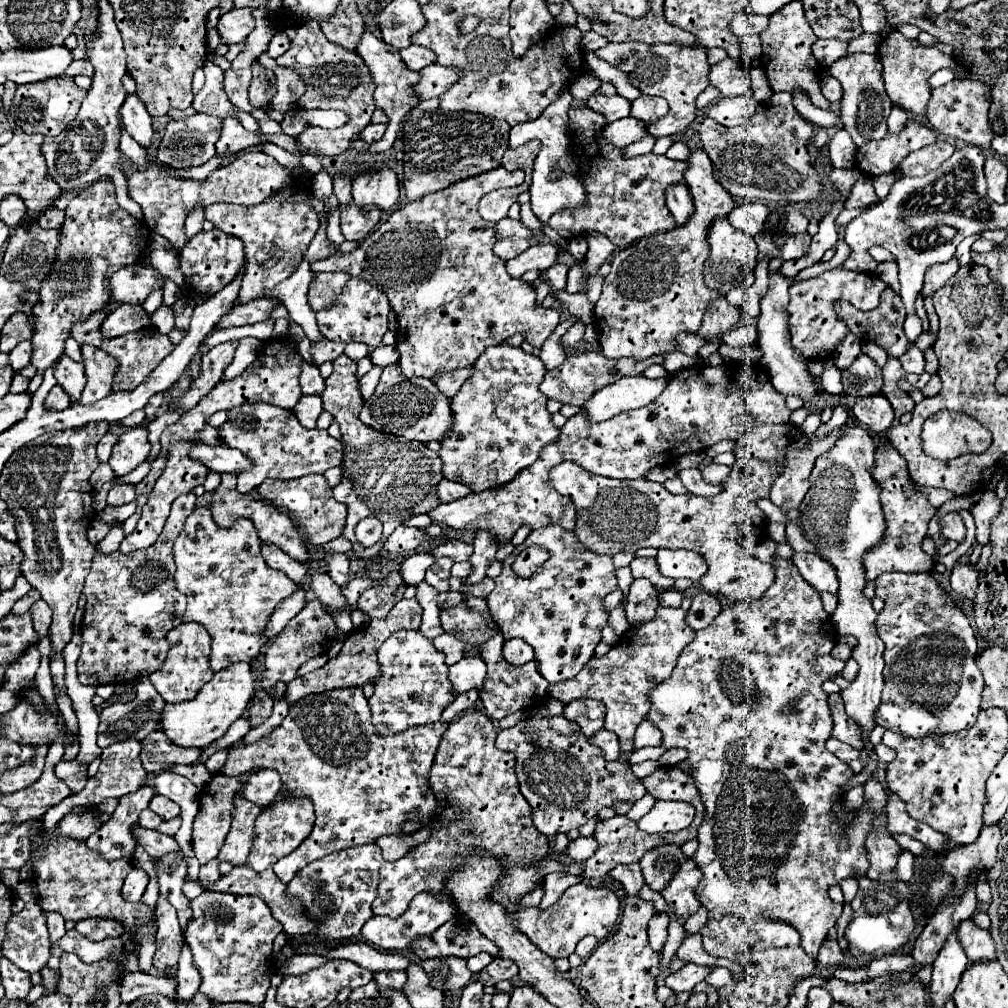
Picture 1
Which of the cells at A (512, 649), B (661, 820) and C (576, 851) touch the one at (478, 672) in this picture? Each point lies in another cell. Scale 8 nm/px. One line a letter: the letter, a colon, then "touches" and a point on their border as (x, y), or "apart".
A: apart
B: apart
C: apart

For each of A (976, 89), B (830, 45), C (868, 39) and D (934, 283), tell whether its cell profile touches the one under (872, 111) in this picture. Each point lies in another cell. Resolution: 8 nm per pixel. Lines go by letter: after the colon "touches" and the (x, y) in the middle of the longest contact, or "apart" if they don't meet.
A: apart
B: touches (836, 60)
C: touches (862, 51)
D: apart

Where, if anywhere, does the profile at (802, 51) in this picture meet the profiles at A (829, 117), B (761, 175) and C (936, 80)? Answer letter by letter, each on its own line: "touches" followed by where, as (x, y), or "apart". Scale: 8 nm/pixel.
A: touches (809, 99)
B: touches (783, 91)
C: apart

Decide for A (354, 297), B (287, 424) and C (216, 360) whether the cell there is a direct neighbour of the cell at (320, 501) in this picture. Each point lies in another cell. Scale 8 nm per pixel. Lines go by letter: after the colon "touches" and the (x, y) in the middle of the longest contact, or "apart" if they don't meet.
A: apart
B: touches (287, 479)
C: apart

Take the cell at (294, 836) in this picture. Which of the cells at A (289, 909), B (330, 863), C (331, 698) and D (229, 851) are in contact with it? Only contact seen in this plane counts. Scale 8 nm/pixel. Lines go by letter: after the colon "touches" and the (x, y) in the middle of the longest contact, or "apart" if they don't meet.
A: touches (256, 870)
B: apart
C: touches (311, 829)
D: touches (253, 837)

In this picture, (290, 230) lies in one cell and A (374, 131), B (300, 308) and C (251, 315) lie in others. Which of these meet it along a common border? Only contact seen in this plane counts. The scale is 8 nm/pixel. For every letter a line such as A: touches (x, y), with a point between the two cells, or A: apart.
A: apart
B: touches (286, 278)
C: touches (251, 300)

